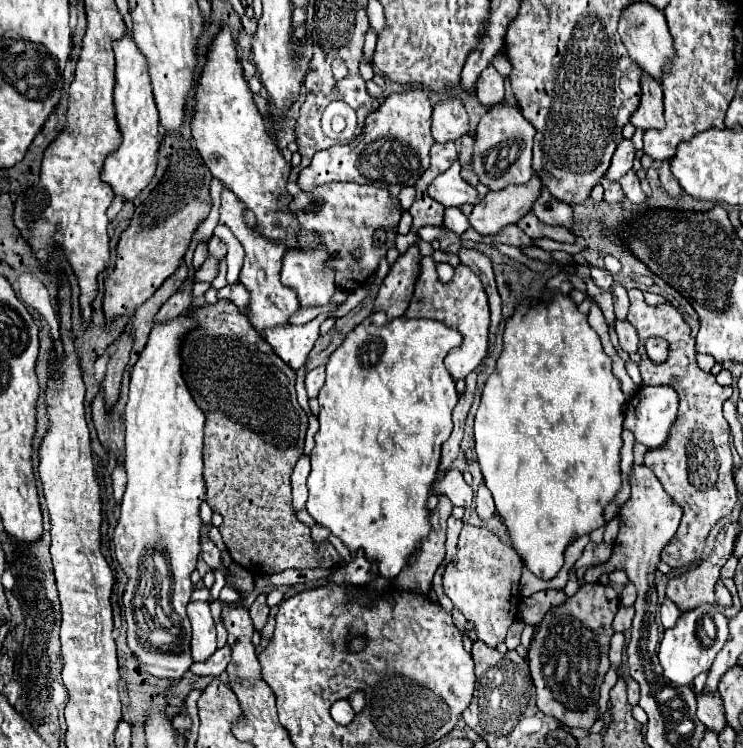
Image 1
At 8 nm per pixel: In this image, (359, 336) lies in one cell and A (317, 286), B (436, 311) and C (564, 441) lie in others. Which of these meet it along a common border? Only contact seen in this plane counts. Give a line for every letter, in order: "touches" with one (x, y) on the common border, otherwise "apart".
A: apart
B: touches (446, 326)
C: apart

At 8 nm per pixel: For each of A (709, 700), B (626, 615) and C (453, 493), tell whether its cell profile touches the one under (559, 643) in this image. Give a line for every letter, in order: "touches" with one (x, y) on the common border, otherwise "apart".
A: apart
B: touches (613, 619)
C: apart

